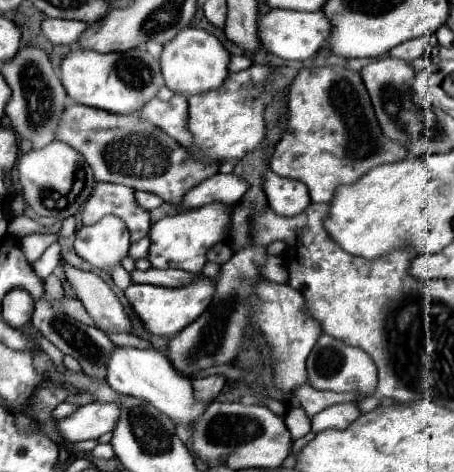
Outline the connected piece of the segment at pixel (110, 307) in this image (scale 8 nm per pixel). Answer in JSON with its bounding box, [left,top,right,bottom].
[61,262,131,332]

